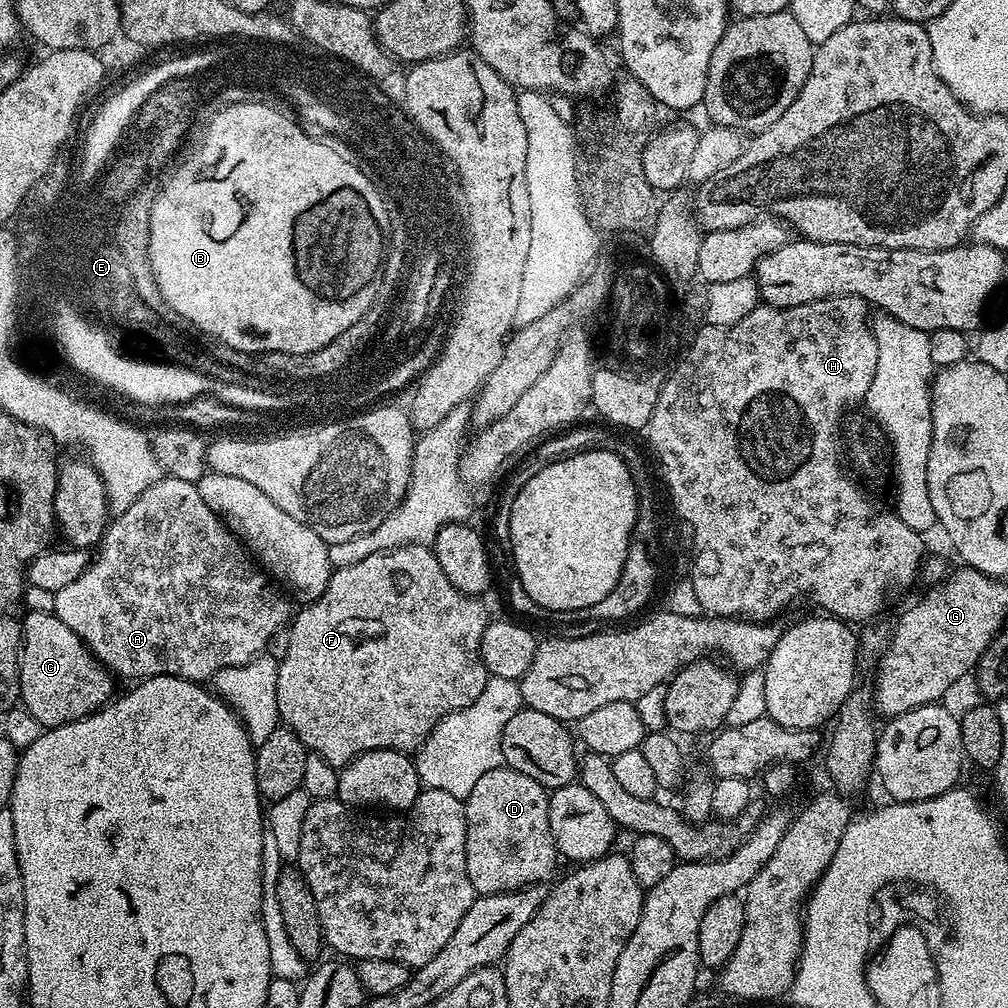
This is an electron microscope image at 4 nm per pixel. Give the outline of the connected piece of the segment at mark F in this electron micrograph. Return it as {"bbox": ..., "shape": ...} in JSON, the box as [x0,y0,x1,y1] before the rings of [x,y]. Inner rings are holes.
{"bbox":[278,544,490,770],"shape":[[[405,544],[402,548],[391,548],[389,552],[375,552],[362,558],[362,562],[354,562],[354,566],[335,569],[320,597],[305,603],[305,608],[297,616],[295,613],[290,620],[290,647],[286,649],[286,658],[278,661],[278,714],[283,727],[293,731],[309,753],[326,758],[326,762],[338,770],[370,750],[415,753],[442,717],[470,706],[470,702],[474,702],[474,698],[478,698],[486,686],[489,674],[482,662],[480,647],[486,626],[490,623],[490,615],[484,602],[458,590],[458,586],[446,578],[446,570],[438,566],[435,551],[423,544]]]}

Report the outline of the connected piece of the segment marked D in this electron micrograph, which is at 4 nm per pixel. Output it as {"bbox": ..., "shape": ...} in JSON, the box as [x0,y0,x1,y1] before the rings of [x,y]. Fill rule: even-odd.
{"bbox":[464,766,558,896],"shape":[[[507,766],[490,770],[478,778],[474,790],[470,790],[470,794],[464,800],[466,874],[470,874],[470,882],[476,893],[489,896],[529,888],[532,884],[543,885],[544,879],[555,870],[558,853],[550,830],[549,795],[549,789],[534,782],[534,778]]]}

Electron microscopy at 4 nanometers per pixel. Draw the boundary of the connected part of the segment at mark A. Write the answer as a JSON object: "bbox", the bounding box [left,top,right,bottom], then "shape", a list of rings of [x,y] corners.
{"bbox":[54,475,290,682],"shape":[[[165,475],[158,482],[150,485],[126,511],[119,513],[109,523],[104,530],[104,538],[98,545],[98,551],[91,557],[88,569],[78,574],[78,579],[70,582],[70,586],[62,586],[62,590],[55,592],[54,611],[66,626],[70,626],[70,630],[74,630],[74,634],[78,634],[78,638],[82,638],[82,642],[92,651],[93,656],[117,677],[125,676],[128,682],[139,682],[149,676],[177,676],[197,682],[208,682],[222,670],[242,666],[256,659],[267,649],[273,634],[289,623],[290,611],[288,612],[287,598],[289,599],[261,571],[240,537],[229,530],[220,516],[214,514],[210,506],[206,506],[206,502],[202,502],[202,494],[198,494],[195,484],[186,482],[182,478]]]}

